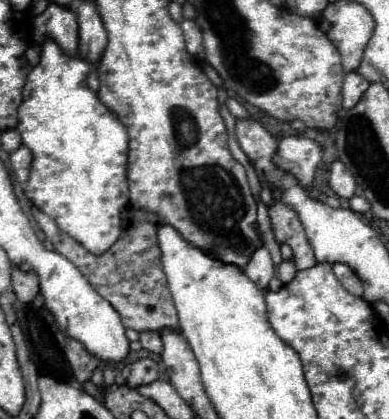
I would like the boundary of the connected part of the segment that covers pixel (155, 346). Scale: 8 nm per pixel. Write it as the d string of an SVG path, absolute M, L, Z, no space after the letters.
M140 332L140 344L148 352L154 352L154 354L162 352L162 338L156 332Z

